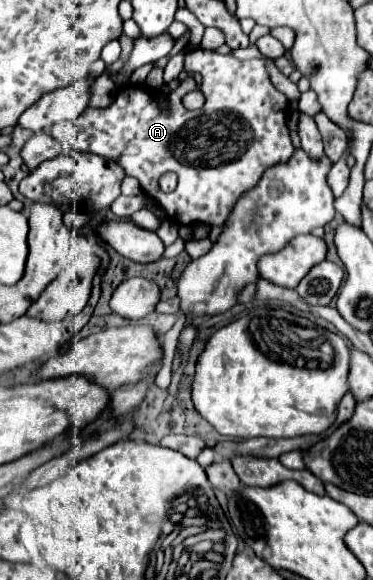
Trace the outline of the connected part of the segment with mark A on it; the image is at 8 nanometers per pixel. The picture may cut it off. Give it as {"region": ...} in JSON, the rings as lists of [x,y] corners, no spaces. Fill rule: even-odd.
{"region":[[[195,48],[185,52],[185,72],[187,78],[169,94],[169,112],[159,110],[157,100],[149,88],[129,84],[115,94],[113,104],[109,108],[87,108],[75,122],[61,122],[43,132],[59,138],[69,150],[75,148],[79,152],[93,152],[99,156],[113,158],[127,172],[127,176],[139,180],[145,194],[149,198],[155,198],[155,202],[165,210],[169,220],[187,226],[197,222],[217,226],[225,222],[225,218],[237,204],[237,198],[241,198],[245,190],[253,188],[269,166],[277,166],[291,158],[295,148],[291,144],[291,134],[287,128],[289,100],[271,84],[263,60],[237,60],[231,54],[223,56],[217,52]],[[191,90],[201,90],[205,98],[205,104],[199,110],[187,110],[181,102],[183,96]],[[169,170],[179,176],[179,184],[175,192],[163,194],[157,182],[161,174]]]}

